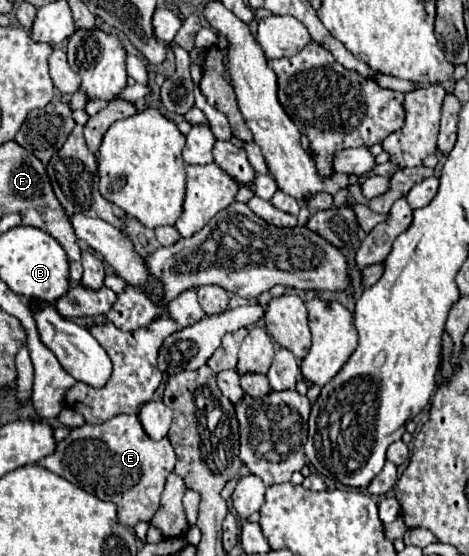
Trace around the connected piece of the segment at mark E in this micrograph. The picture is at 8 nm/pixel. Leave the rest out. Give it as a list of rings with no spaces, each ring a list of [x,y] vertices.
[[[117,415],[99,425],[71,429],[71,435],[57,443],[55,453],[41,459],[39,465],[99,499],[115,503],[121,523],[133,527],[139,521],[151,521],[159,509],[165,479],[175,467],[175,449],[167,437],[161,441],[149,439],[137,415]]]

